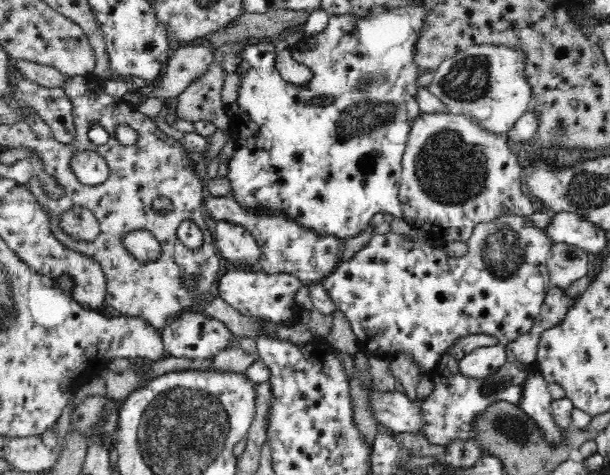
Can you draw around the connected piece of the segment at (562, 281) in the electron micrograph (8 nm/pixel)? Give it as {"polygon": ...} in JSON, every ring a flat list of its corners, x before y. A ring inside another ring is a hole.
{"polygon":[[564,241,554,243,548,270,549,285,567,289,589,271,589,252]]}

